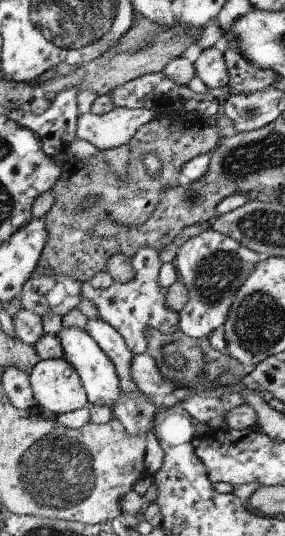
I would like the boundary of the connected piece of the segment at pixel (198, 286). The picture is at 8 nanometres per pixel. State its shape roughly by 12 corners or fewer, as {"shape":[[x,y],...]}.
{"shape":[[213,229],[173,260],[189,291],[180,330],[223,327],[261,256]]}

